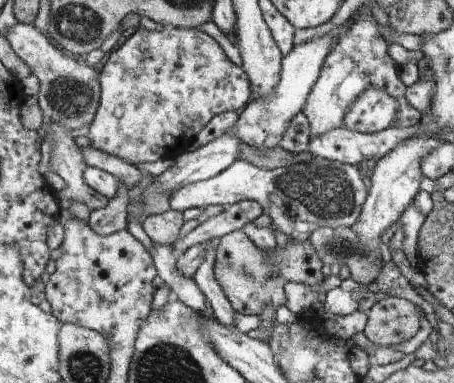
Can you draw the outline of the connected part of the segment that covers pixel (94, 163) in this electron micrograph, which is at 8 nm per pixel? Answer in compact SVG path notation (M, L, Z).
M91 146L82 148L85 162L89 167L97 167L110 172L113 176L125 183L129 190L144 178L143 170L139 170L134 164L121 160L119 157L94 149Z

